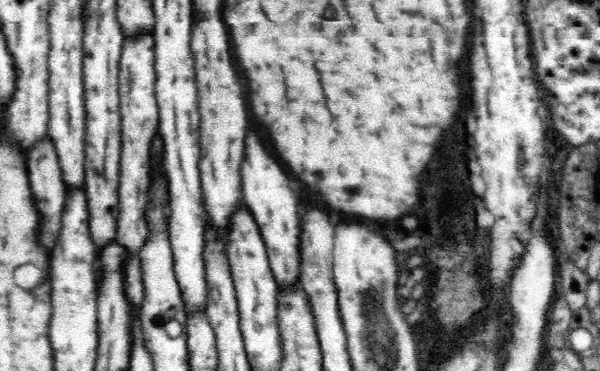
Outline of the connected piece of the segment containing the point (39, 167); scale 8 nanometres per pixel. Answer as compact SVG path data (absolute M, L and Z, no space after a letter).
M47 135L45 138L37 141L30 151L27 151L27 173L33 197L35 197L35 206L42 213L43 223L41 223L41 242L43 247L51 251L54 246L59 228L62 224L63 206L66 204L66 195L68 192L65 180L63 180L63 170L59 164L59 154L55 149L53 140Z

